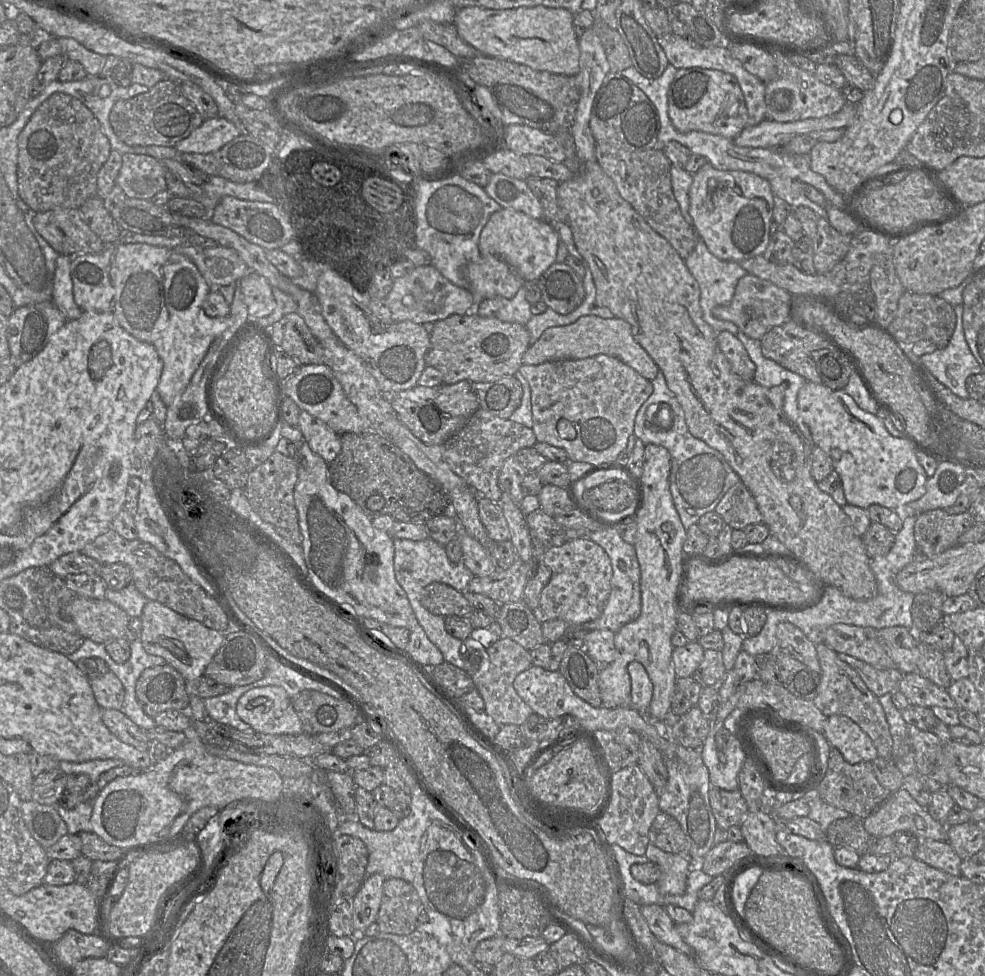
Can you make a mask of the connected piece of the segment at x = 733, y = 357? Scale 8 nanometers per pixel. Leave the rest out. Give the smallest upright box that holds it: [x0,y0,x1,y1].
[717,331,756,381]

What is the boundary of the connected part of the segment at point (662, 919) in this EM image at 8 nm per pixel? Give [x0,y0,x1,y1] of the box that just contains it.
[640,904,695,959]

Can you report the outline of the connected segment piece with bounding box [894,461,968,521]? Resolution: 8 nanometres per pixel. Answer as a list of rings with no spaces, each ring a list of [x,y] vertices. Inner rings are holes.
[[[942,461],[938,463],[935,474],[926,482],[926,493],[916,501],[912,501],[894,509],[904,521],[909,516],[951,507],[960,495],[960,486],[968,471],[961,465]]]

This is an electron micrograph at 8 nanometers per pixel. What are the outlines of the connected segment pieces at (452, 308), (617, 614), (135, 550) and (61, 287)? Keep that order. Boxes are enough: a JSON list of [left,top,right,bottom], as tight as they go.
[[385,265,474,325],[560,528,641,640],[80,529,231,632],[52,254,83,321]]

